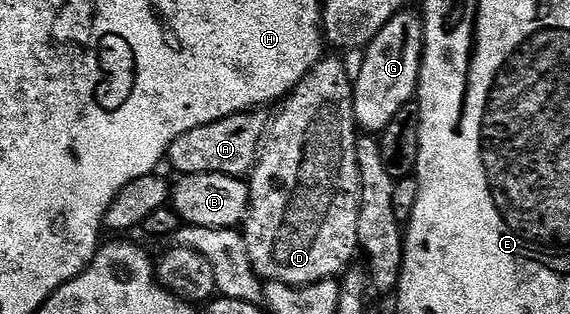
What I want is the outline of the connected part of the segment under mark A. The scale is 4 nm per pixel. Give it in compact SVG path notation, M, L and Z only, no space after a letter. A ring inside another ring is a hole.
M260 110L240 111L226 119L215 121L211 125L199 125L191 133L183 133L169 146L167 163L177 170L178 176L219 173L245 177L257 166L259 152L267 135L267 119Z

